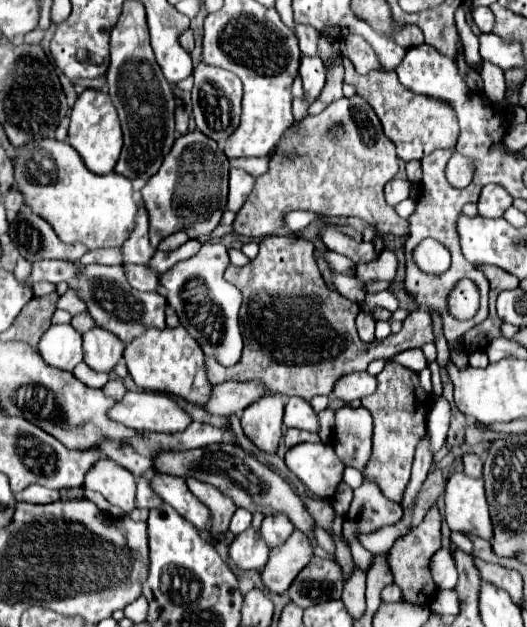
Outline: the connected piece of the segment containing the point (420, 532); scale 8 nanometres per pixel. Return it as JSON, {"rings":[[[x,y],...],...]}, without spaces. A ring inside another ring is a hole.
{"rings":[[[432,507],[428,509],[424,521],[416,529],[412,529],[406,537],[400,537],[392,545],[388,555],[388,563],[394,573],[394,583],[402,589],[404,601],[410,601],[414,605],[428,605],[434,599],[436,585],[432,583],[428,563],[430,563],[430,557],[436,553],[436,549],[440,549],[440,513],[438,513],[438,507]]]}

